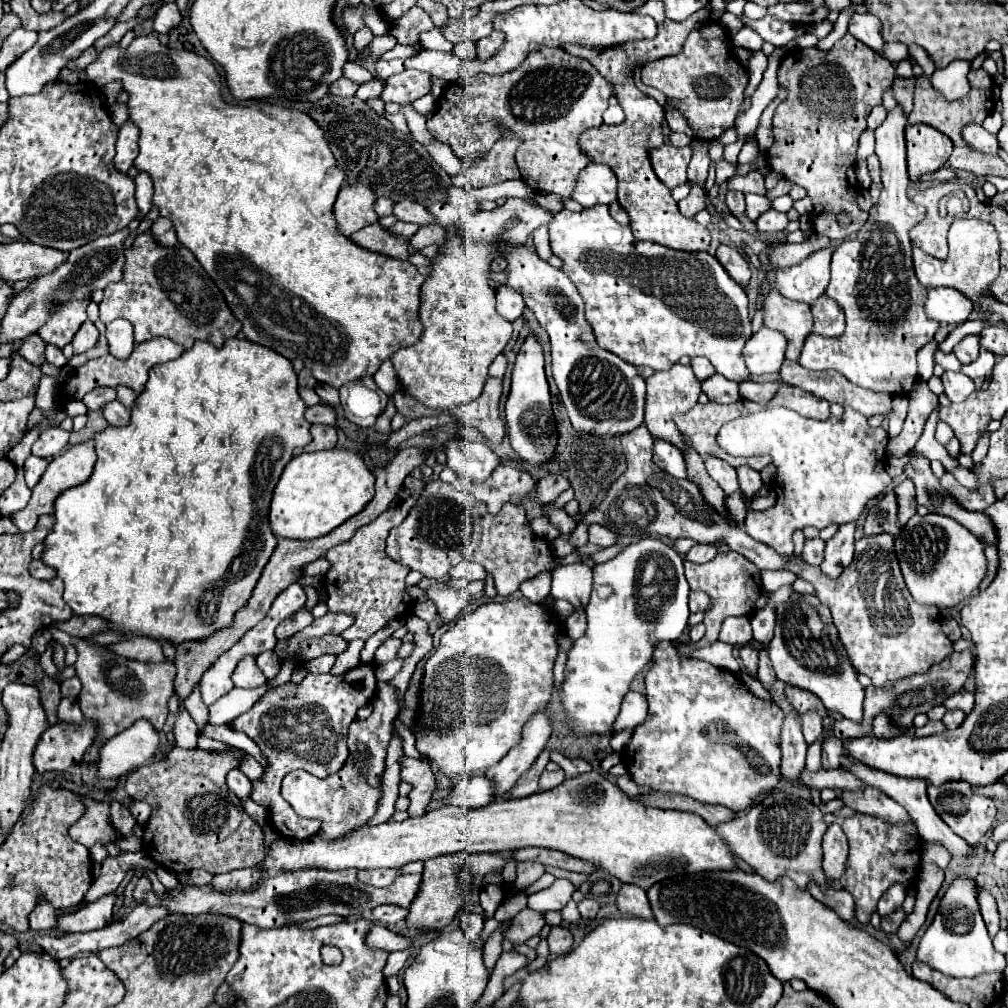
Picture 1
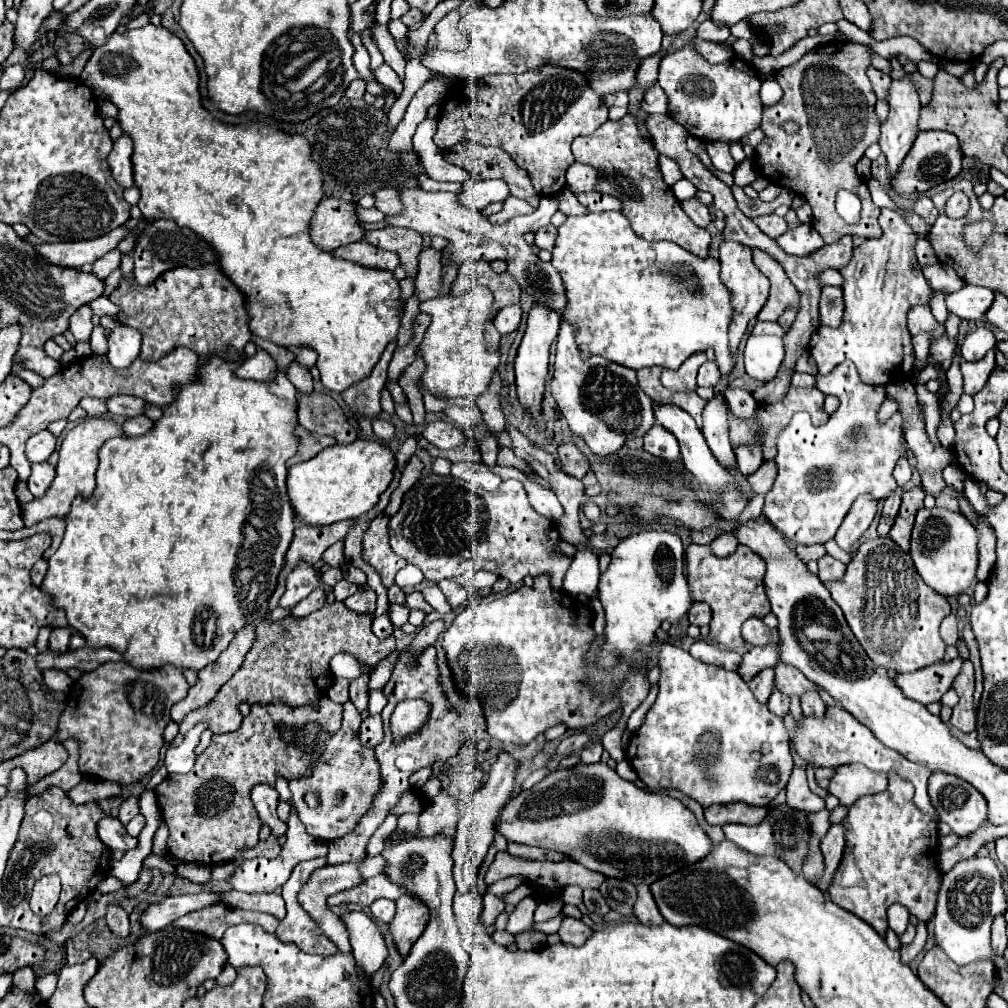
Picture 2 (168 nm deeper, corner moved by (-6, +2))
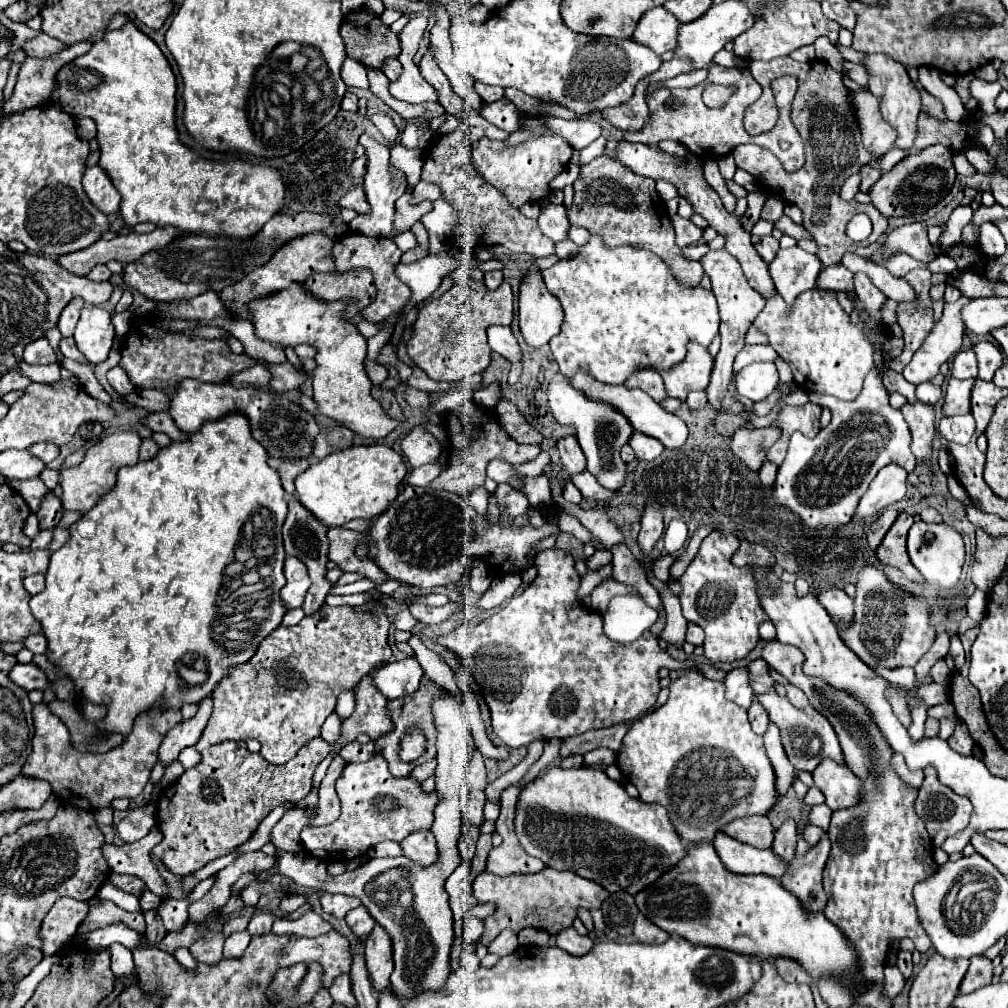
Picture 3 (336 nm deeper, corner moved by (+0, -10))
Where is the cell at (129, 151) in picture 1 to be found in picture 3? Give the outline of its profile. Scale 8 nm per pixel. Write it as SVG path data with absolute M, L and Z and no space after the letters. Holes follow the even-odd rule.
M98 164L88 168L84 172L84 178L82 178L82 184L84 184L84 190L88 194L88 198L100 208L104 210L104 214L114 214L118 212L118 206L120 206L120 194L118 190L112 186L112 180L108 176L108 172L104 168L100 168Z

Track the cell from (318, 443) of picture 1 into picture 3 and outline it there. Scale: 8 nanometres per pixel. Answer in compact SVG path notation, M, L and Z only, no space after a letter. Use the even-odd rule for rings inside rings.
M270 458L270 462L282 478L282 486L288 494L294 494L294 478L302 474L310 466L310 458L296 458L296 460L282 460L282 458Z

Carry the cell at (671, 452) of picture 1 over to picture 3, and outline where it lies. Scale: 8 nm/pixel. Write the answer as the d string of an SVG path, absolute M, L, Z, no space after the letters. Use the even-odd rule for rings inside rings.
M642 432L632 434L630 446L632 446L638 460L648 460L648 462L658 458L664 452L664 446L658 440L654 440L652 436L642 436Z

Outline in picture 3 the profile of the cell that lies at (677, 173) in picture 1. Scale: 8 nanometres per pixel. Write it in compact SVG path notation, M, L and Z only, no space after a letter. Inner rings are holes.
M658 178L658 180L656 180L656 190L658 190L658 194L662 196L662 200L672 200L672 198L678 196L674 182L664 180L664 178Z

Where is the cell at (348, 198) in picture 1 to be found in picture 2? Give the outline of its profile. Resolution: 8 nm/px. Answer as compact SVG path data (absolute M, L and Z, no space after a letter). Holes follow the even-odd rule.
M334 198L320 200L314 212L314 220L310 220L310 238L318 248L332 252L340 246L362 240L364 230L356 220L354 206L356 204L352 202Z

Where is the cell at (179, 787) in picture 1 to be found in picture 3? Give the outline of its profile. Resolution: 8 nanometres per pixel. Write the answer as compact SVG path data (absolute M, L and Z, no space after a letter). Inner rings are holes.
M322 736L312 738L296 754L296 758L284 766L268 764L258 752L248 752L246 742L222 742L200 752L200 762L188 768L182 778L172 782L160 792L156 810L158 810L158 828L164 834L162 842L154 846L152 854L164 862L164 866L174 874L190 874L218 856L228 854L242 842L246 842L258 828L258 824L276 808L286 802L300 802L312 788L312 776L316 766L330 754L332 744Z

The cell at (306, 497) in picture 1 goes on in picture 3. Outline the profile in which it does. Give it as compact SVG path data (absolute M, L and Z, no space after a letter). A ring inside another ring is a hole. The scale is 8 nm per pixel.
M384 444L350 446L338 450L324 460L314 460L306 472L296 476L298 502L324 526L344 526L350 520L374 518L382 514L398 496L398 488L406 476L406 464L398 452Z

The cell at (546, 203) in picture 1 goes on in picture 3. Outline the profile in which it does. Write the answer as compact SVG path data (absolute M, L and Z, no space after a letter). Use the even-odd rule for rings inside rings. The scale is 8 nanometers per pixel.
M560 240L560 242L556 242L556 256L558 258L568 258L568 256L572 256L576 252L576 244L572 242L572 240Z

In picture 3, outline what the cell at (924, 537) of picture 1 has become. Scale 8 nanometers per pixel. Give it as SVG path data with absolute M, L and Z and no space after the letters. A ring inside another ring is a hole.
M922 520L914 522L914 526L908 532L908 554L928 586L940 592L950 592L956 588L964 566L964 540L952 526L928 524Z

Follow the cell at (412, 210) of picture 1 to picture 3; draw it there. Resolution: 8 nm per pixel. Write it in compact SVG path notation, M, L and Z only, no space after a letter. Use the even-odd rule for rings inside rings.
M358 186L352 188L352 190L344 196L344 200L340 200L340 202L342 202L344 208L352 208L352 210L356 210L358 214L368 214L368 212L370 212L368 198L366 198L364 190L358 188Z

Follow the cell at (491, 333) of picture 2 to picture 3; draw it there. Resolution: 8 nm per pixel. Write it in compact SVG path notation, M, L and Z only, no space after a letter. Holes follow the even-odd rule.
M470 276L460 278L454 286L440 298L432 300L418 314L418 324L414 324L414 336L408 344L408 356L436 382L456 384L466 376L480 374L490 364L492 350L486 342L486 328L492 324L512 322L512 288L502 282L496 290L488 290L484 282L472 280ZM442 334L448 338L442 342ZM456 344L456 346L454 346Z

